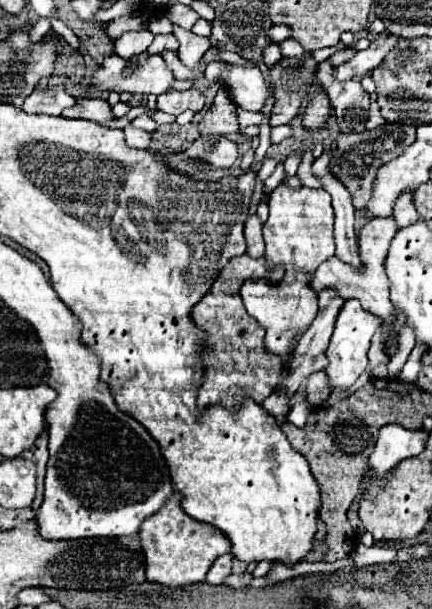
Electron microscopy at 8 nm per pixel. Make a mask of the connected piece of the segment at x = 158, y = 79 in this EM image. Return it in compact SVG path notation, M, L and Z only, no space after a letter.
M113 54L113 56L107 56L103 60L103 64L95 70L91 94L101 92L101 90L115 90L119 94L121 92L131 92L131 94L163 94L163 92L171 90L173 82L175 82L175 76L167 68L165 60L159 54L153 54L153 56L139 54L139 56L133 56L129 60Z

